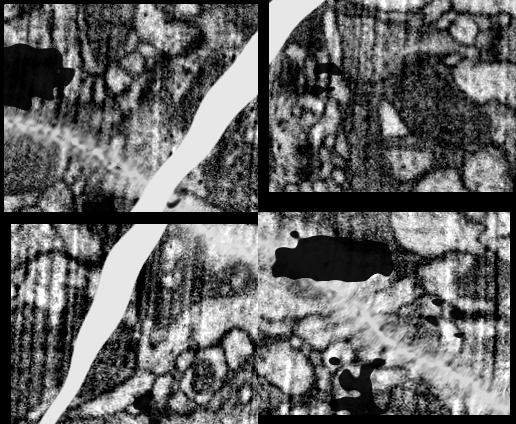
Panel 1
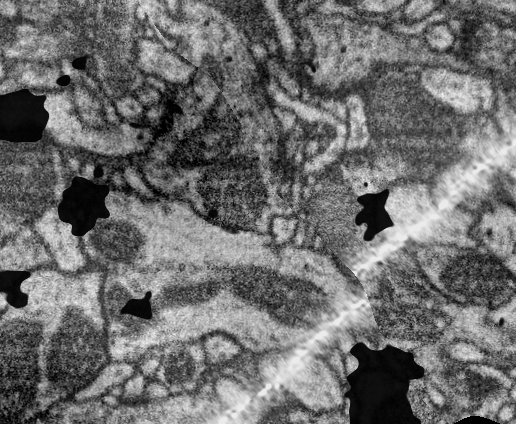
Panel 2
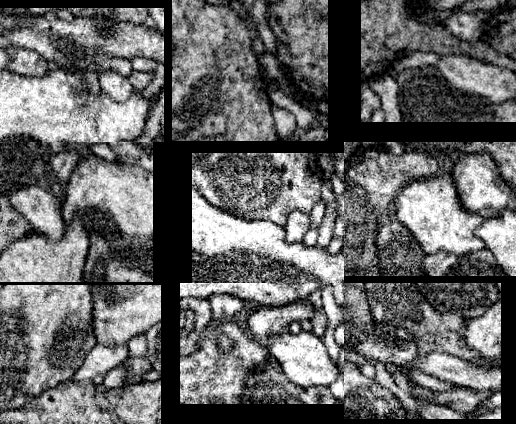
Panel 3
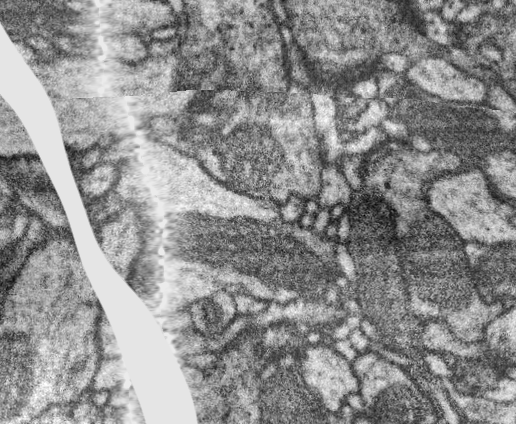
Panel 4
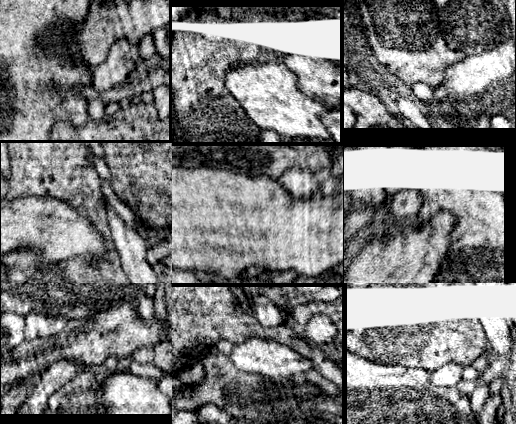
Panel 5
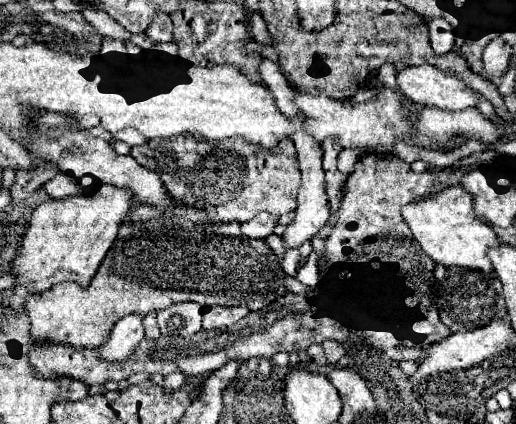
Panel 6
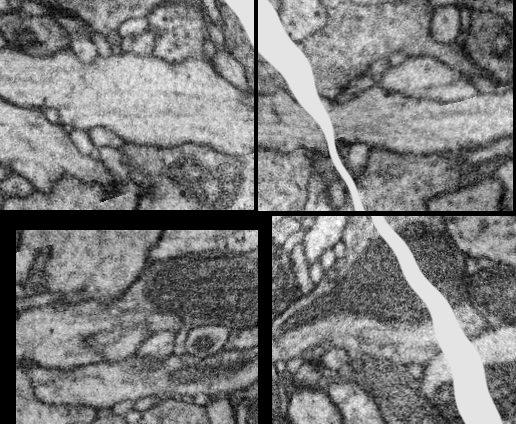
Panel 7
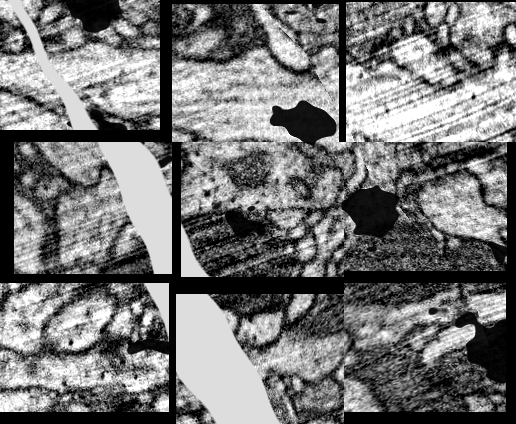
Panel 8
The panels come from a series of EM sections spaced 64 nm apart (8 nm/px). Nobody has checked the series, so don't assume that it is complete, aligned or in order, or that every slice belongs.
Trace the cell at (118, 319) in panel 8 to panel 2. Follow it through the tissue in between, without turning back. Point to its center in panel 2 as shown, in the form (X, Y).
(116, 373)

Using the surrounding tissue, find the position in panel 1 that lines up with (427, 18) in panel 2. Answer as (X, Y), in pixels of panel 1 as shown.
(450, 12)

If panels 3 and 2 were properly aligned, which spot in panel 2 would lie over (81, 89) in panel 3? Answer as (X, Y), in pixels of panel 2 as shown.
(89, 98)

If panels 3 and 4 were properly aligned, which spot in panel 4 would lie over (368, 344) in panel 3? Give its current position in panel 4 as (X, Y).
(411, 334)

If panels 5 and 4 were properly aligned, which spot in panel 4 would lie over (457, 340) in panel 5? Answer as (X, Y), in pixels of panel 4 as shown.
(296, 176)

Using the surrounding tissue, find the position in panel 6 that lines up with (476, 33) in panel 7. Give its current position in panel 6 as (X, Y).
(467, 45)

